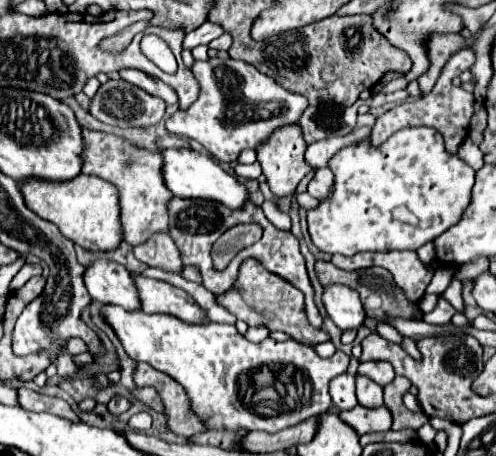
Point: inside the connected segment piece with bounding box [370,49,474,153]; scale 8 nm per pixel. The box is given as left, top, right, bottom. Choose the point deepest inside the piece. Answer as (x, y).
(448, 109)

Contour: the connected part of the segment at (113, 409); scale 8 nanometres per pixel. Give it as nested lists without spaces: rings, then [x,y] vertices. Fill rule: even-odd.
[[[116,396],[116,399],[112,399],[110,401],[110,405],[108,405],[108,411],[112,413],[112,415],[120,415],[121,413],[127,411],[133,404],[133,401],[124,396]]]

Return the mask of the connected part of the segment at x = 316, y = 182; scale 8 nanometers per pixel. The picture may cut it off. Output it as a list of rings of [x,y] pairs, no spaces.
[[[320,168],[314,173],[314,179],[308,185],[308,193],[316,199],[328,199],[328,195],[332,195],[334,175],[328,168]]]

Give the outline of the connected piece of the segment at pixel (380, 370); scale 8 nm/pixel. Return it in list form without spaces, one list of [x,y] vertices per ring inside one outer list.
[[[368,361],[368,363],[360,363],[358,373],[370,377],[372,381],[376,381],[382,387],[386,387],[388,383],[392,383],[394,377],[396,377],[394,367],[388,361]]]

